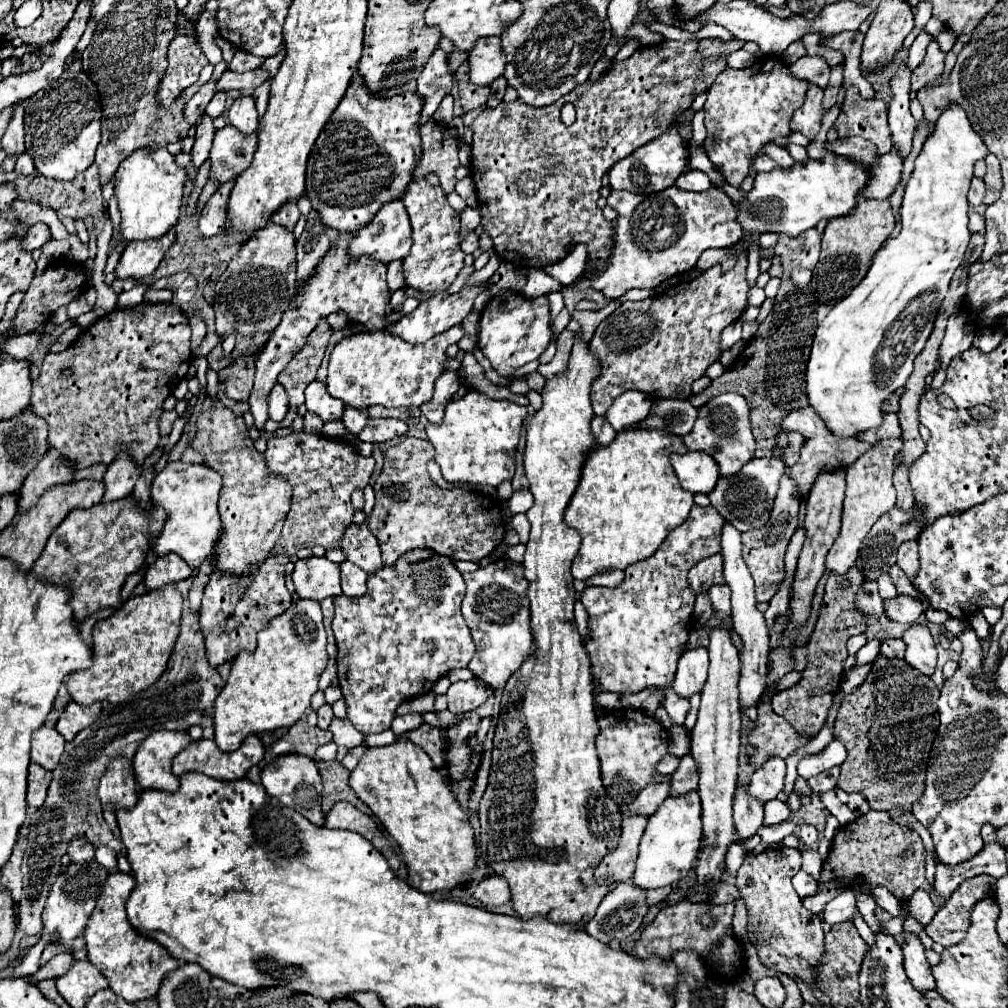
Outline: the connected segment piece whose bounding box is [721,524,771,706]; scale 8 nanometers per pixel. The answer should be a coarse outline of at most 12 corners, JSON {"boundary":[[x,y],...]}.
{"boundary":[[723,526],[733,630],[743,640],[739,692],[755,706],[765,690],[769,628],[741,558],[741,532]]}

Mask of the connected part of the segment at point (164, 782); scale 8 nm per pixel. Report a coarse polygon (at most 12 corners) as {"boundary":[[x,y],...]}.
{"boundary":[[185,730],[149,734],[133,758],[137,786],[175,792],[171,760]]}

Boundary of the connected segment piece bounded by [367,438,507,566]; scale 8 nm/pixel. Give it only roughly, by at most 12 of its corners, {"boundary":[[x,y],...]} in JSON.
{"boundary":[[433,446],[385,452],[367,522],[385,566],[429,548],[479,562],[505,538],[497,498],[439,488]]}

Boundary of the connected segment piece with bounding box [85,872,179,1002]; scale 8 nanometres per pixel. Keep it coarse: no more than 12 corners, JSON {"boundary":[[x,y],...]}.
{"boundary":[[109,874],[85,932],[89,962],[127,1002],[179,968],[125,916],[135,880]]}

